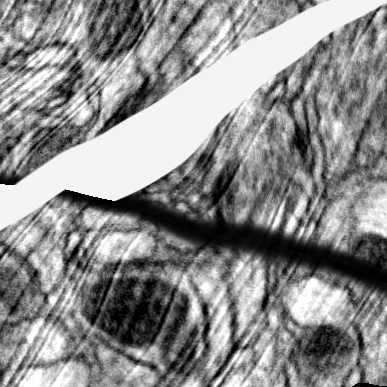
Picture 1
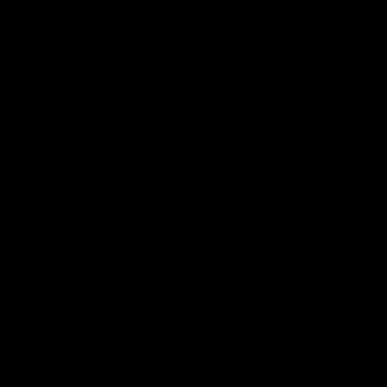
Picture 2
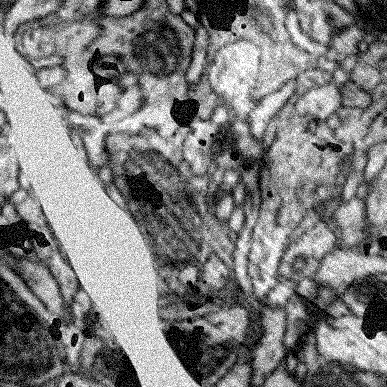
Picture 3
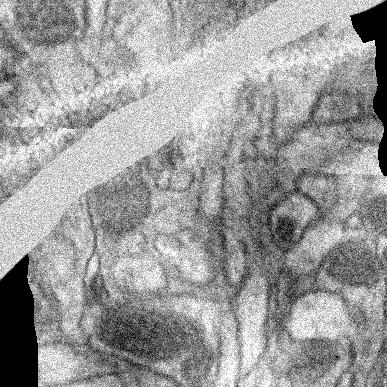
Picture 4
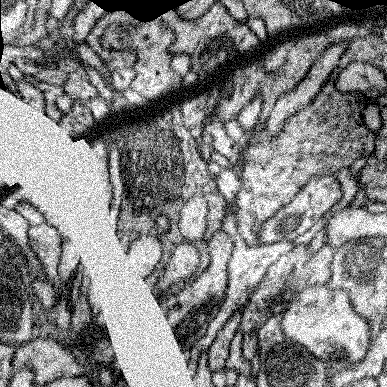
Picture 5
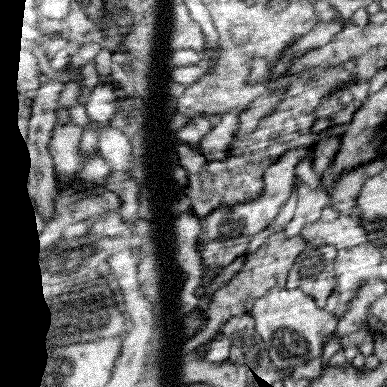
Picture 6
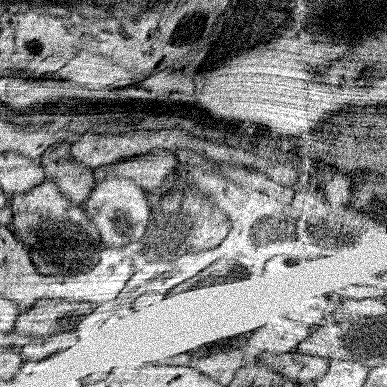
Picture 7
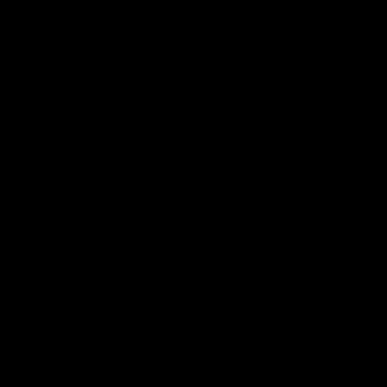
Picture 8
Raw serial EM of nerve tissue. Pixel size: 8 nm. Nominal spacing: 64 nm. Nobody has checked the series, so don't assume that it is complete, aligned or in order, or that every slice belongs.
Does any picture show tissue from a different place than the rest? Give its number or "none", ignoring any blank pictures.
7

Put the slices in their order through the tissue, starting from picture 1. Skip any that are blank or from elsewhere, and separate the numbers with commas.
1, 4, 3, 5, 6

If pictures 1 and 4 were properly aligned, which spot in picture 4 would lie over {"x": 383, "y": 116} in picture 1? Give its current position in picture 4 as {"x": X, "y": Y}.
{"x": 345, "y": 85}

